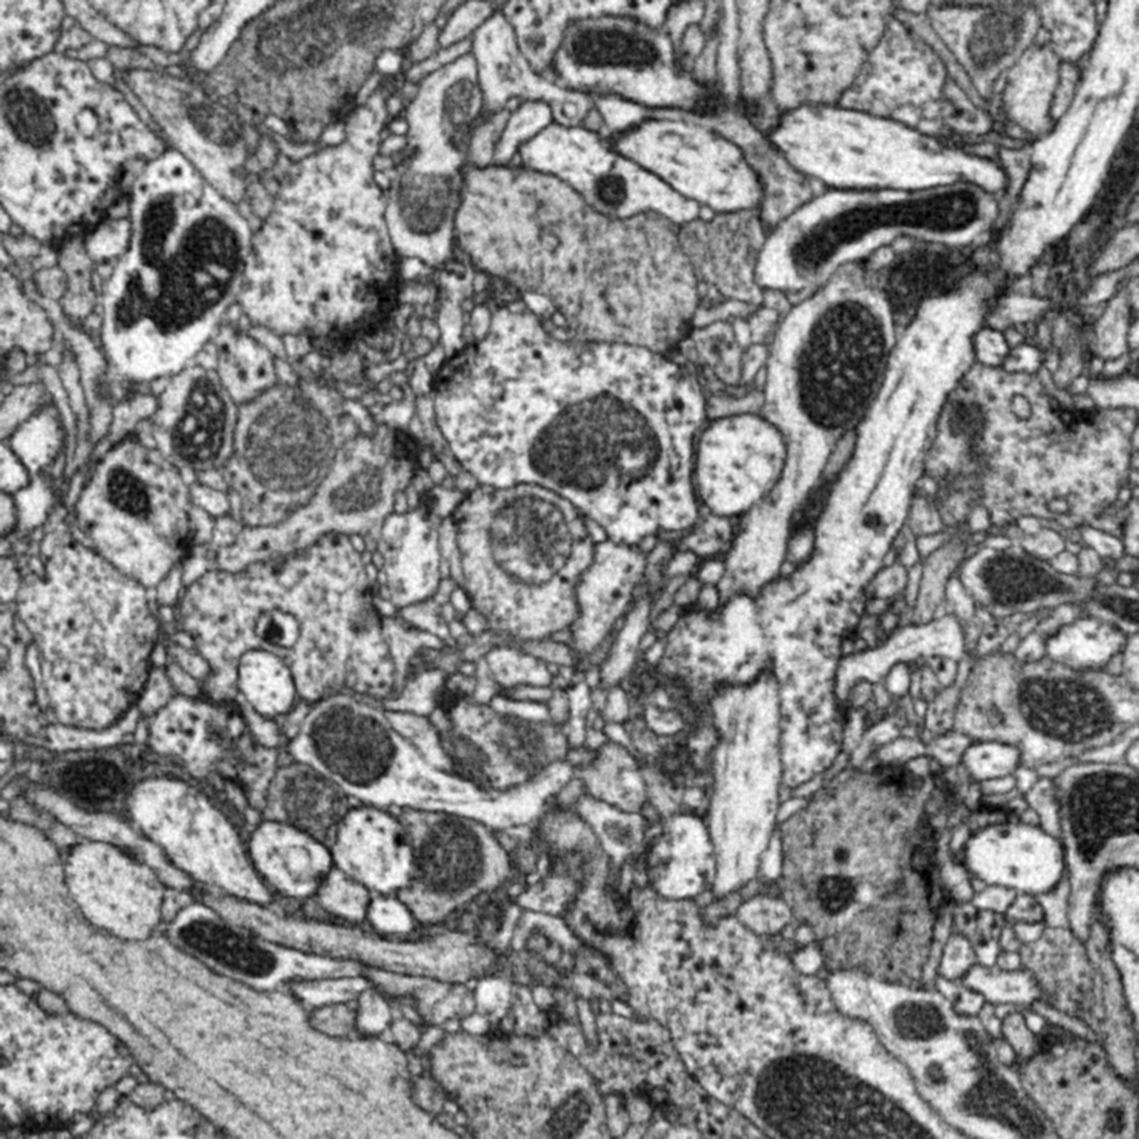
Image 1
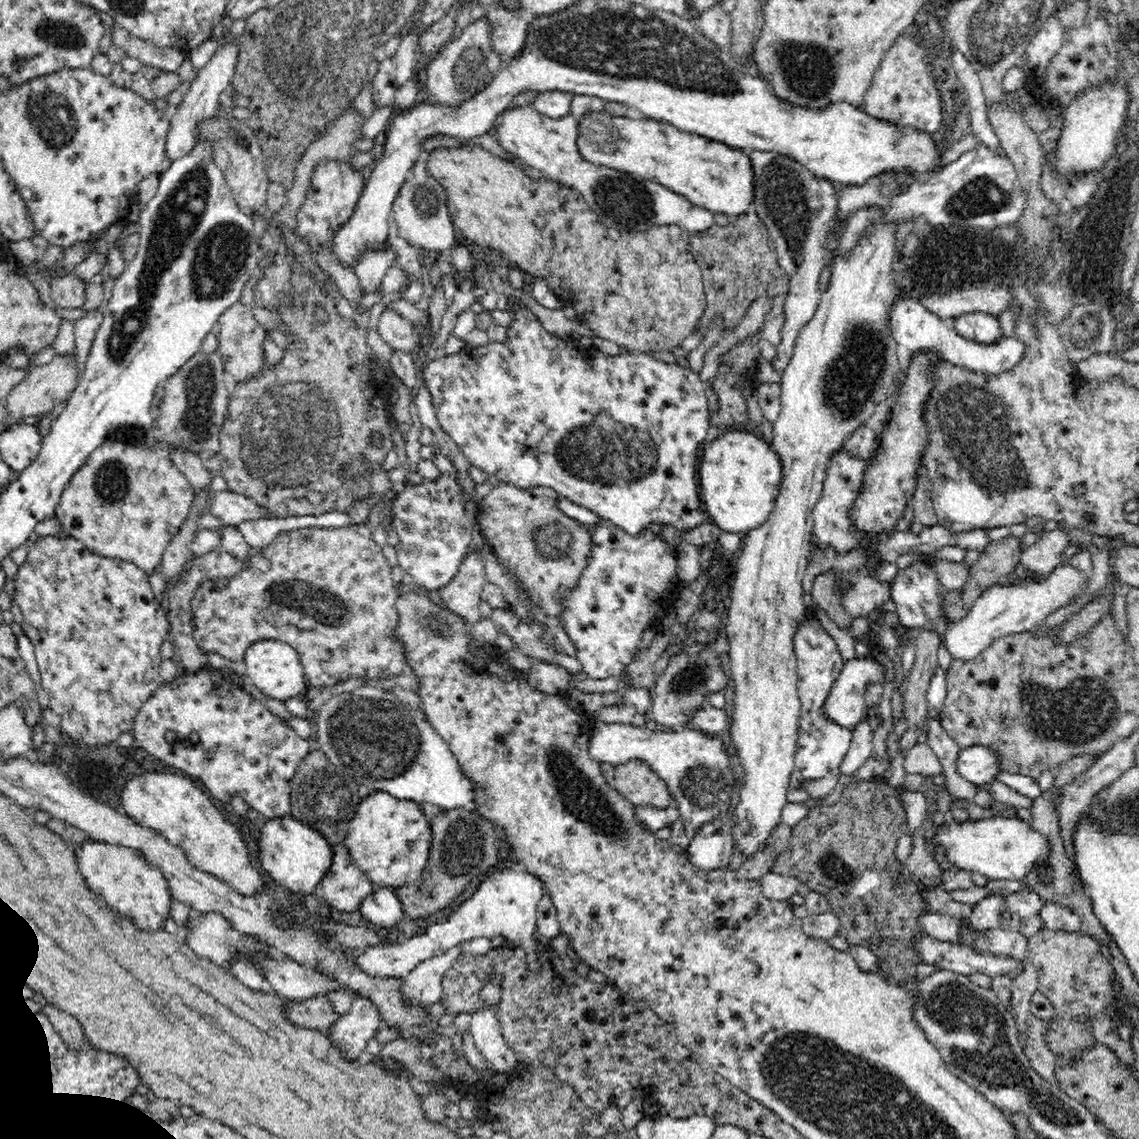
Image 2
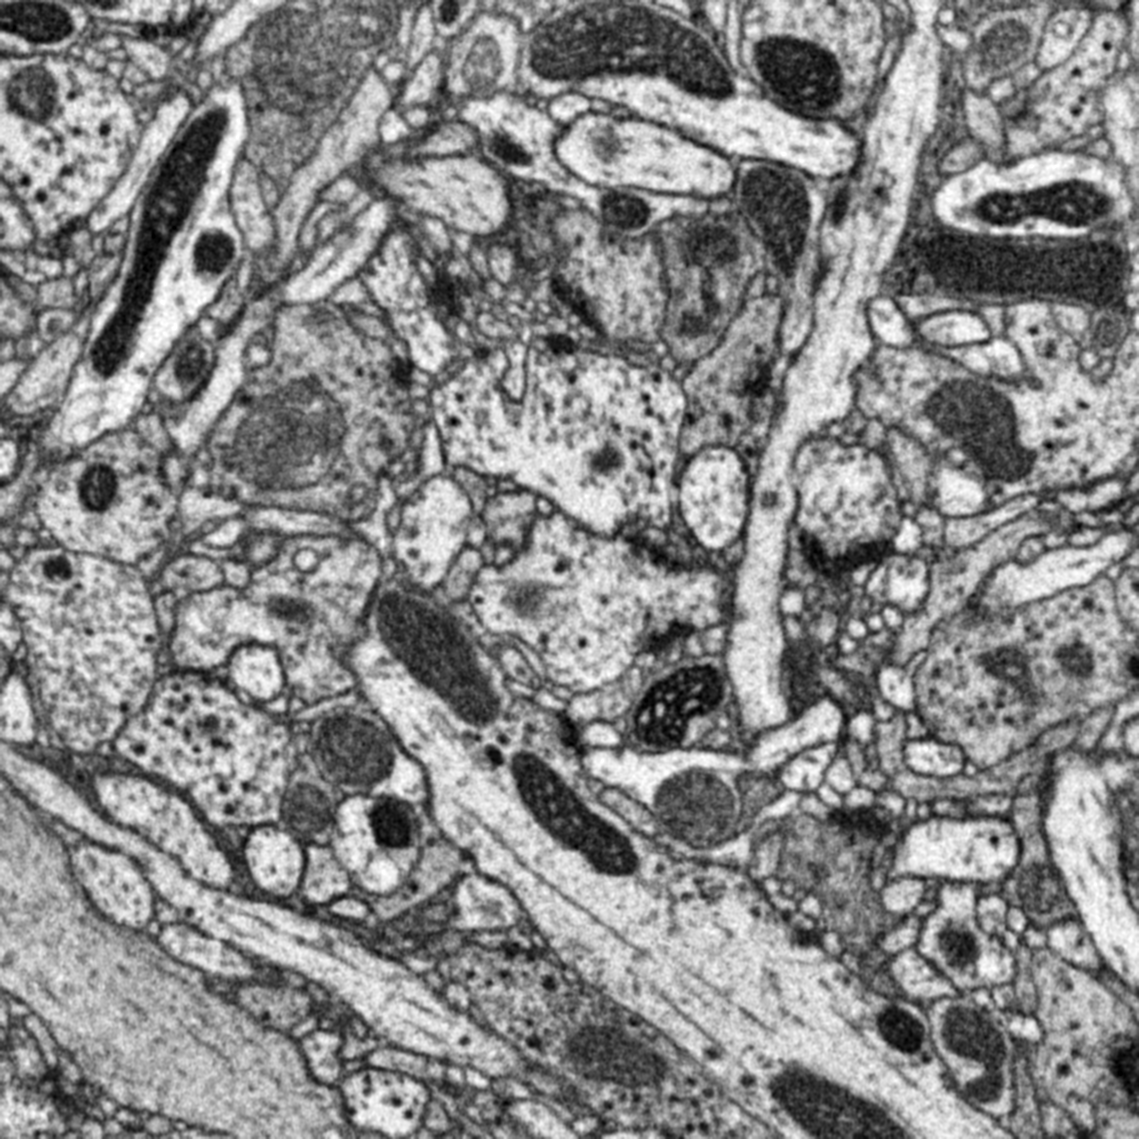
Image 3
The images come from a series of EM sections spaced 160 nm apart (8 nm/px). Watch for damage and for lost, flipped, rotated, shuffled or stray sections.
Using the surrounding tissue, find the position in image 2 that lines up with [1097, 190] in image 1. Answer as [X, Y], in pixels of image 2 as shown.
[1101, 175]

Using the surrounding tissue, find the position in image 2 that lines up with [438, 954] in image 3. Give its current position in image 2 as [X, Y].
[453, 953]

